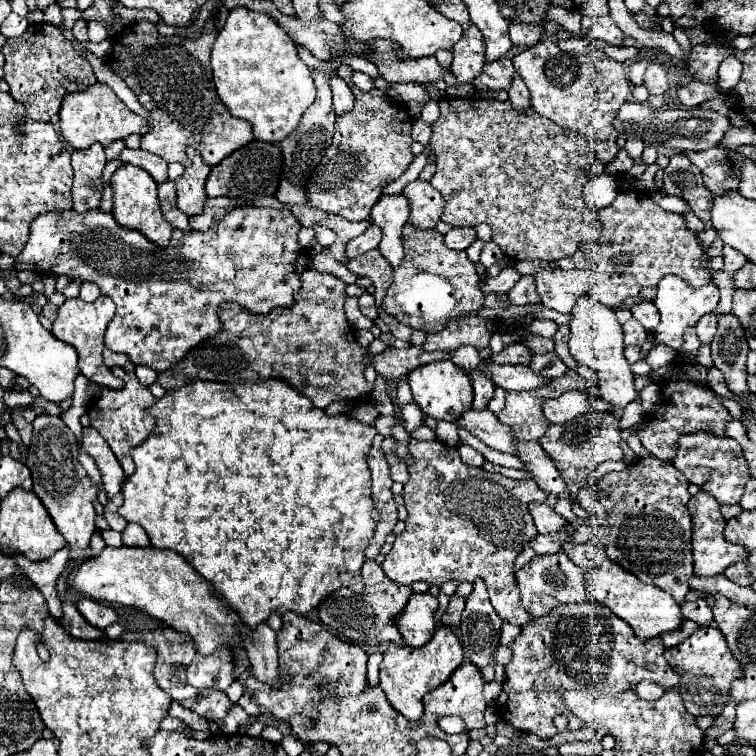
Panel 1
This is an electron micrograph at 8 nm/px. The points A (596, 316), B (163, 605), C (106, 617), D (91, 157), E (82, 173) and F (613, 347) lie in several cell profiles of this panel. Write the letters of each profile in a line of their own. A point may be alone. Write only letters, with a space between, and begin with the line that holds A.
A F
B
C
D E

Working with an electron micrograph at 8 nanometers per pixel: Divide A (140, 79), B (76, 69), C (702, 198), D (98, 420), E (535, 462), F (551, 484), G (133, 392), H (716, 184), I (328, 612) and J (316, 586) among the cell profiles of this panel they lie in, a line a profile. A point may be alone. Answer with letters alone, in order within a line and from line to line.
A
B
C
D G
E F
H
I
J

